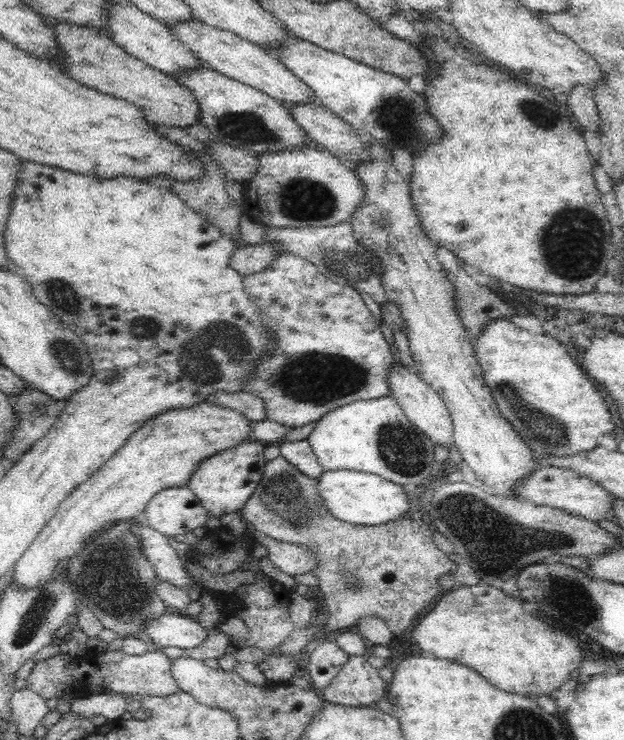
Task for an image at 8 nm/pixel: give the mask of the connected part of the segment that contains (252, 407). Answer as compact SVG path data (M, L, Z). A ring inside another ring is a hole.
M214 391L206 397L205 402L220 408L231 408L253 422L267 420L267 408L264 408L264 401L254 393L250 394L246 391L233 393Z

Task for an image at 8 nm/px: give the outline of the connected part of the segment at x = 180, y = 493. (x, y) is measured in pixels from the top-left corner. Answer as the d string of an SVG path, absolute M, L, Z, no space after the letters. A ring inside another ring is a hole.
M188 486L157 492L148 502L143 517L160 534L170 537L203 532L207 510Z

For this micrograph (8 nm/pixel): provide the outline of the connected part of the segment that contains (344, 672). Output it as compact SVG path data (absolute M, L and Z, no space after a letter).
M349 656L340 672L334 676L328 686L321 690L321 695L326 703L341 705L353 708L365 708L375 706L380 698L385 694L384 679L379 674L379 670L369 663L367 656Z

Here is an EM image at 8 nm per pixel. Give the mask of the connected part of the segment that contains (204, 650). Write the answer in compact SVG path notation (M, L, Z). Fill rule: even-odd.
M216 625L216 629L209 632L207 640L196 648L180 649L176 647L166 647L162 649L170 659L188 656L197 660L204 658L217 658L224 655L225 649L230 645L230 639Z

